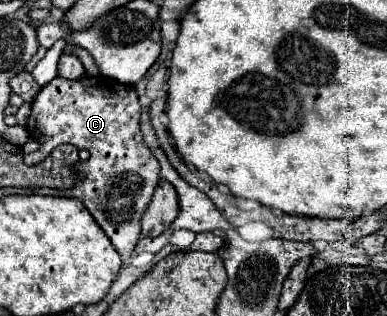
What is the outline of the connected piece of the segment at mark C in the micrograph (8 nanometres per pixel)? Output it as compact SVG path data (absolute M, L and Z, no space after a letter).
M56 76L40 88L26 120L26 130L30 138L40 142L40 148L24 156L25 164L42 162L58 144L72 144L90 152L88 162L78 162L72 168L82 180L70 190L60 190L60 196L78 198L120 256L132 254L142 238L140 220L160 184L160 166L142 140L138 118L140 102L134 86L102 76L84 76L78 80Z

